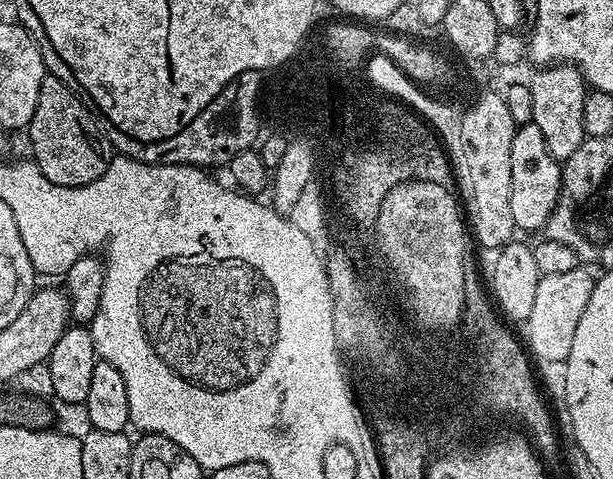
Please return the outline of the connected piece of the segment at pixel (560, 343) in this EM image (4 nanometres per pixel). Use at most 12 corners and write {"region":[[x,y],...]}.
{"region":[[584,268],[543,276],[526,323],[527,349],[564,362],[590,301]]}

